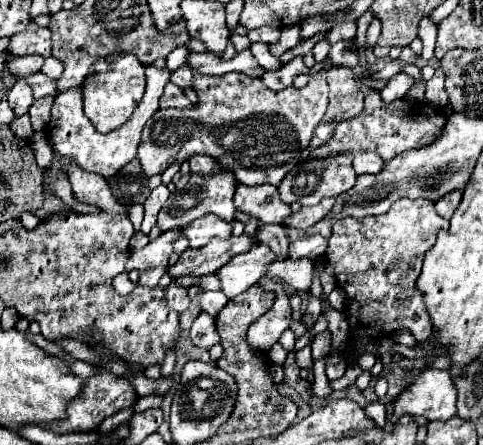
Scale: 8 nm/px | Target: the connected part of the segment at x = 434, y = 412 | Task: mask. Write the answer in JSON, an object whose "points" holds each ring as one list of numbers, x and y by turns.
{"points":[[426,368,422,370,414,382,404,388,396,398,394,398,394,410,392,410,392,422,396,418,402,418,404,414,412,416,424,416,426,420,446,420,456,414,456,386,448,374,448,370,432,370]]}

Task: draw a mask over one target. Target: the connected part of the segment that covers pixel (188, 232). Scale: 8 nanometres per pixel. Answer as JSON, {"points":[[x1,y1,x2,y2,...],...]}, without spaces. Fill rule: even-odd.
{"points":[[206,214,192,224,188,224,182,234,190,240,190,248,202,248,212,238,230,238,232,236,232,224,224,222,222,218,216,218,212,214]]}

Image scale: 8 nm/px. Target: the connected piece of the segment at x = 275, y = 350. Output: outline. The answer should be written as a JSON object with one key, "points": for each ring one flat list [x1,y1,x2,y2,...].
{"points":[[276,342,272,348,270,348,270,360,272,360,272,364,278,364,278,366,282,366,284,362,286,362,286,356,288,356,288,352,282,348,282,344,280,342]]}

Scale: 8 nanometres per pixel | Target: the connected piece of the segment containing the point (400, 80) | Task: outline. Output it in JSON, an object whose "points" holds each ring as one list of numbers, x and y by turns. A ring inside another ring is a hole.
{"points":[[400,72,388,80,388,84,380,90,380,94,382,94,384,102,394,102,396,98,404,98,412,86,414,86,414,78]]}

